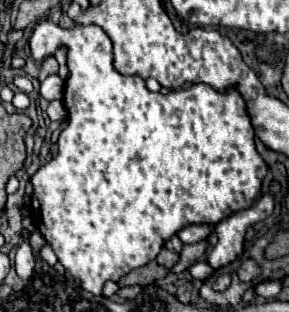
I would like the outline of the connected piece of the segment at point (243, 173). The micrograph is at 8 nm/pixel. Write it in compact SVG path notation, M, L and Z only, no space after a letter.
M50 20L40 22L30 38L30 54L36 62L42 62L44 58L50 56L50 52L54 54L58 50L58 46L66 48L66 66L68 66L68 78L64 82L64 108L68 112L68 124L60 134L58 140L58 154L54 160L50 160L48 164L40 166L32 176L30 182L34 186L32 192L32 224L40 230L40 234L46 238L46 242L52 246L52 250L56 252L58 260L62 262L62 266L80 280L82 288L100 296L102 288L108 280L118 282L122 276L126 276L130 270L140 268L148 262L152 262L160 248L164 246L164 242L168 242L178 230L182 230L188 224L218 224L220 220L228 218L230 214L250 208L256 200L256 196L260 194L262 188L262 180L268 172L266 162L262 160L262 156L256 150L256 142L254 142L254 128L250 124L250 118L246 114L246 106L244 100L240 98L240 94L236 90L230 90L228 94L220 94L216 90L212 90L206 84L194 84L186 90L170 90L168 94L160 94L160 92L150 92L146 88L146 82L138 76L122 76L120 72L114 70L112 66L112 42L108 38L108 34L100 28L100 26L74 26L74 28L62 28Z

